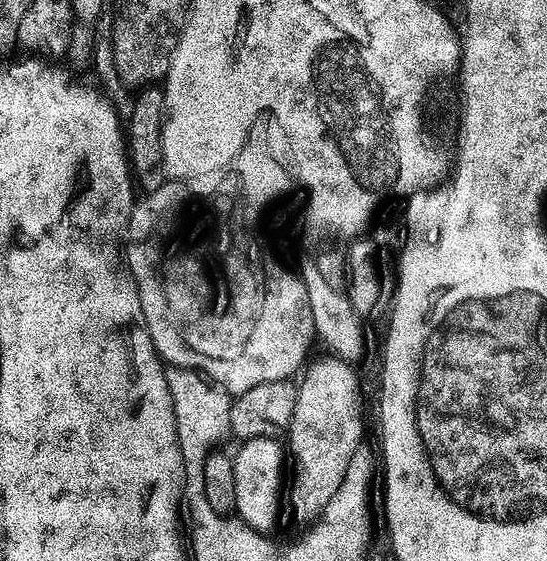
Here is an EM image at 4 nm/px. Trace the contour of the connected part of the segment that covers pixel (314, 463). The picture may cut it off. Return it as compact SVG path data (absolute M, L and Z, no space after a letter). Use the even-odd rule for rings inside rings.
M326 356L320 361L312 360L306 366L302 374L303 381L298 382L297 407L293 407L289 426L289 453L295 456L299 464L299 474L289 483L291 509L297 520L306 523L319 518L329 499L337 495L337 487L341 487L341 479L345 479L349 459L353 459L353 451L357 451L364 440L363 413L359 410L359 381L354 373L356 370L340 357Z

